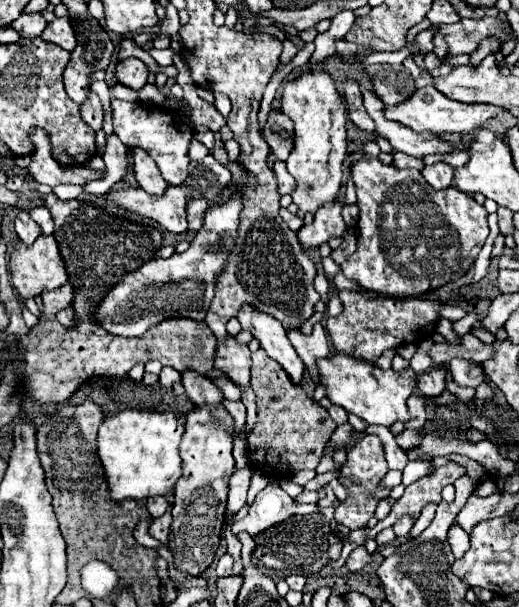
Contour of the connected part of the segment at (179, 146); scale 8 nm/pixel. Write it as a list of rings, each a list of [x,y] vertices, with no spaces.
[[[112,101],[112,115],[114,115],[114,133],[124,141],[126,147],[140,147],[144,149],[160,167],[162,177],[170,185],[180,185],[188,177],[188,145],[194,135],[192,125],[176,113],[176,111],[166,111],[156,105],[148,105],[142,101],[128,103],[128,101]]]

